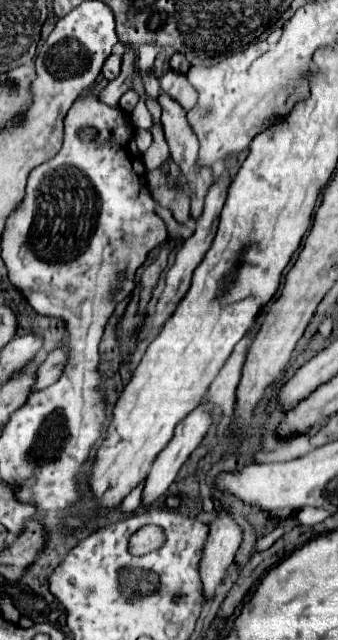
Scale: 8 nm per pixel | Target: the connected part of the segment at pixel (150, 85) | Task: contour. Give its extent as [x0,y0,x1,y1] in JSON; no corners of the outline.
[140,71,160,99]

